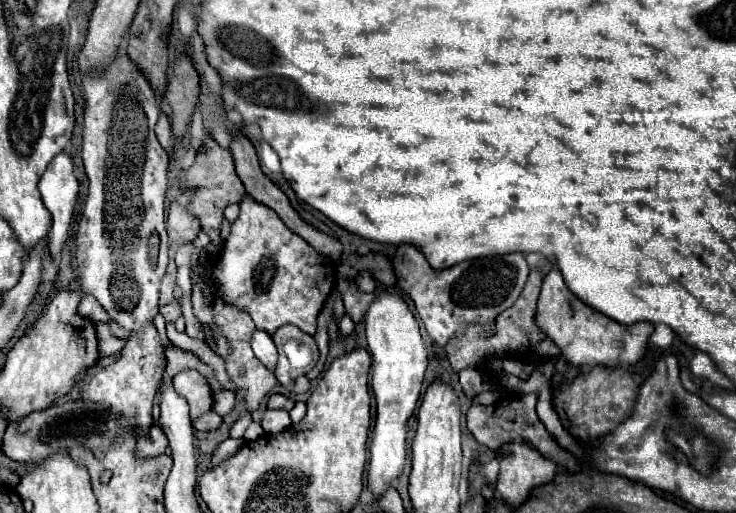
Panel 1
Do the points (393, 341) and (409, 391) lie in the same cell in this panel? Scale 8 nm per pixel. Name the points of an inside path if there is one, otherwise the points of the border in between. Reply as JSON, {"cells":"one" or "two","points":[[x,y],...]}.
{"cells":"one","points":[[404,366]]}

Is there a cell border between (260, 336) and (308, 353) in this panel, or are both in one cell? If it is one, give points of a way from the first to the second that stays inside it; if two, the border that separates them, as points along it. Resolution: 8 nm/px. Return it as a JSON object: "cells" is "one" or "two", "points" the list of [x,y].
{"cells":"two","points":[[271,335],[272,340],[274,341],[274,344],[277,348],[277,352],[279,352],[277,366],[274,371]]}

